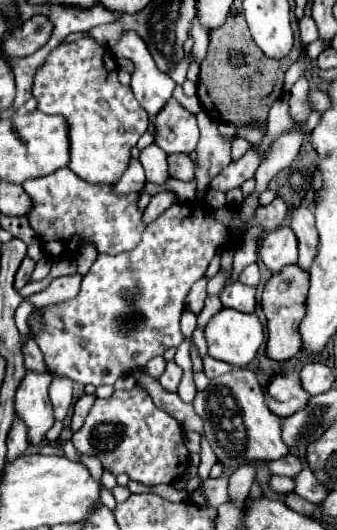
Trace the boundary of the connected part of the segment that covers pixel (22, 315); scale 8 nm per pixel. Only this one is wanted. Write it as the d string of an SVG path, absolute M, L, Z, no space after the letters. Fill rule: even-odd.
M22 300L22 304L20 304L18 310L16 310L16 326L18 326L18 332L20 332L22 338L24 338L24 334L28 332L28 316L30 316L32 308L34 308L34 306L32 306L30 302Z

